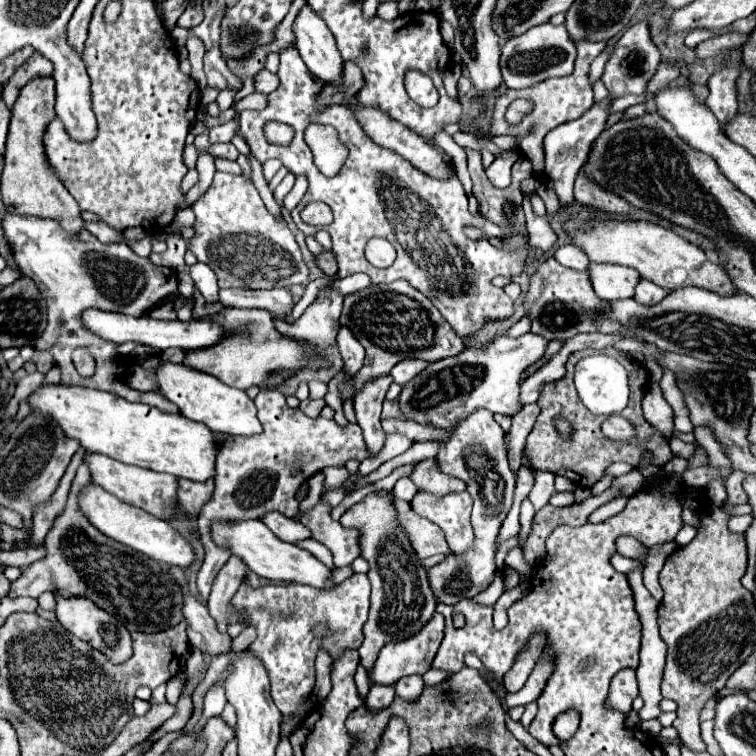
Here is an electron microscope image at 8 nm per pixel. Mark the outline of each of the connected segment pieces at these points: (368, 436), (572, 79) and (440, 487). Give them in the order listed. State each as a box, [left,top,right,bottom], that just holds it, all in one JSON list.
[[354,374,392,456],[490,39,606,180],[410,460,466,494]]

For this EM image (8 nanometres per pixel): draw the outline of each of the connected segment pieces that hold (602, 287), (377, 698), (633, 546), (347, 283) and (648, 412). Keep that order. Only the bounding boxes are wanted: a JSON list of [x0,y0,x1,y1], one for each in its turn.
[[588,264,640,300],[366,684,394,710],[616,536,648,560],[334,274,370,296],[642,384,674,440]]

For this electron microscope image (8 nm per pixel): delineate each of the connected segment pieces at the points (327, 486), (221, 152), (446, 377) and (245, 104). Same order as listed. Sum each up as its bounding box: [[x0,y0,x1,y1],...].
[[322,468,350,494],[208,142,238,160],[398,332,548,436],[234,92,267,113]]

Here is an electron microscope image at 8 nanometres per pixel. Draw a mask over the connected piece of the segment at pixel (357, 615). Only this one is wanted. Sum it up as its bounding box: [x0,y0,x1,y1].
[230,574,370,738]

